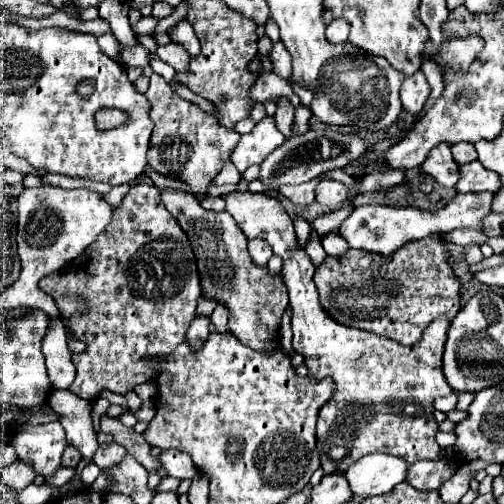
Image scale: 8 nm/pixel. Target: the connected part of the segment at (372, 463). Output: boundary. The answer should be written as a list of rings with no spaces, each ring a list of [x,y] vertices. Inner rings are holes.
[[[370,453],[346,469],[346,479],[356,497],[376,497],[390,493],[406,479],[406,461],[386,453]]]

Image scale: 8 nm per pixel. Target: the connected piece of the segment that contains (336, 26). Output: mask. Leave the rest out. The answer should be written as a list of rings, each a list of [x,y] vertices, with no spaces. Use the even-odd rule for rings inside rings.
[[[334,19],[326,27],[326,37],[328,37],[330,43],[346,43],[348,41],[348,31],[350,31],[350,25],[344,19]]]

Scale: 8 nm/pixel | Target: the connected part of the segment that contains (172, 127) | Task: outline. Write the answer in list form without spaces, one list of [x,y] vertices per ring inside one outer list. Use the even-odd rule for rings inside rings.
[[[160,75],[150,77],[146,97],[150,101],[150,119],[154,121],[154,131],[148,149],[148,165],[160,175],[190,185],[196,197],[202,199],[210,181],[220,173],[232,149],[236,147],[240,135],[236,131],[220,127],[218,121],[206,111],[202,111],[196,103],[178,97],[166,83],[166,79],[162,79]]]

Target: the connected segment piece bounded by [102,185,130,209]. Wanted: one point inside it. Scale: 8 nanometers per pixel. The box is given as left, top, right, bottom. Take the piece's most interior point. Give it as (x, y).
(113, 196)

